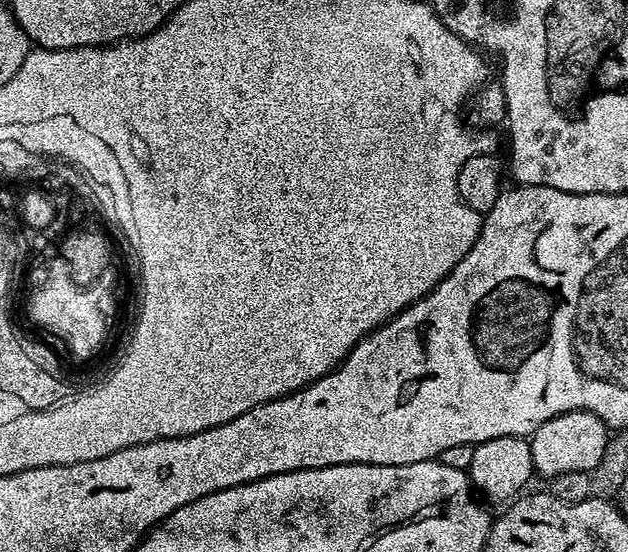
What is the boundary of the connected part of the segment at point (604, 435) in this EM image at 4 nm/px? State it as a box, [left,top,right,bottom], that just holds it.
[530,411,610,479]

